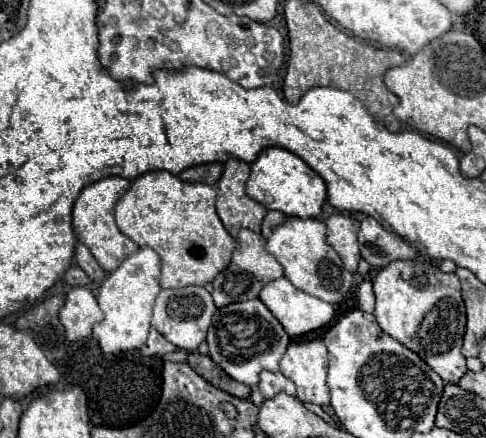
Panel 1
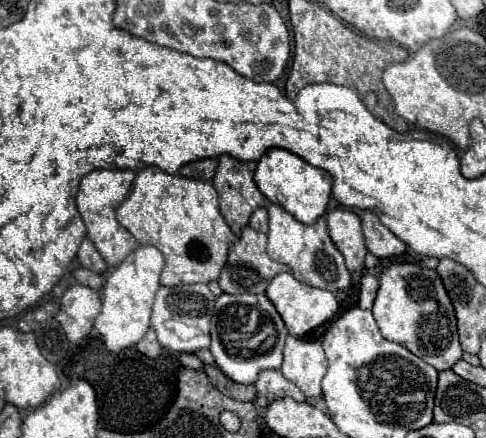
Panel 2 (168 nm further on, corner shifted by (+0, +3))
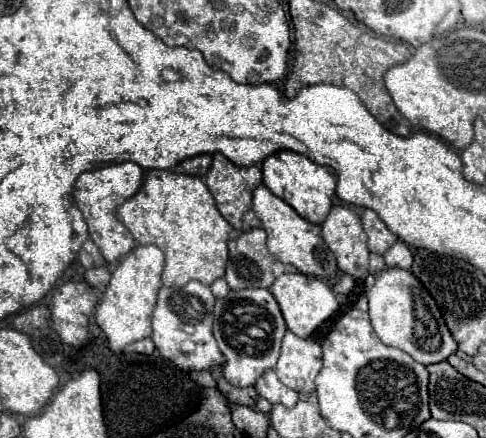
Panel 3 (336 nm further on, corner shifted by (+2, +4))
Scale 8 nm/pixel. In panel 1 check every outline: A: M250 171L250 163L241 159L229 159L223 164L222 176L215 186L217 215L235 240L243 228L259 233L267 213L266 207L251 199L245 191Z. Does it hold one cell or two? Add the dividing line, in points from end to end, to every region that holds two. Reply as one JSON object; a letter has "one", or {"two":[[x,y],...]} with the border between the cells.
{"A":"one"}

